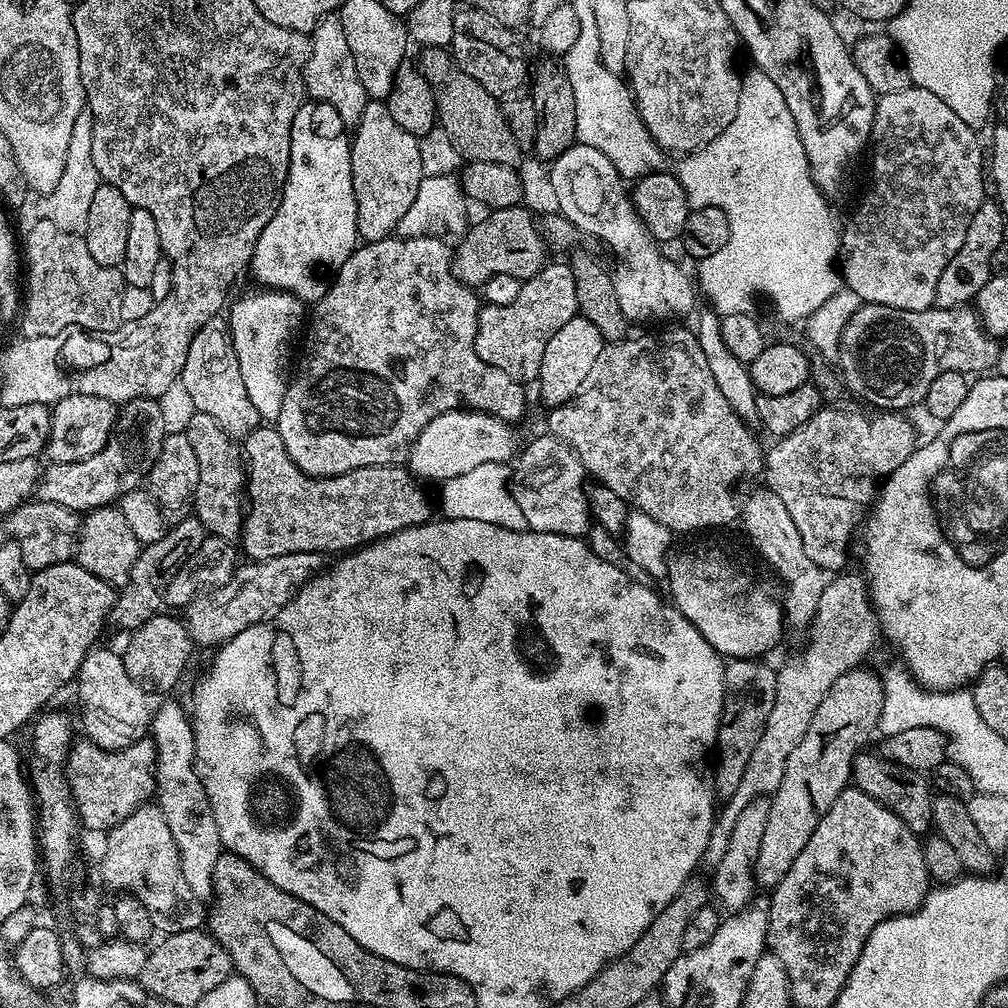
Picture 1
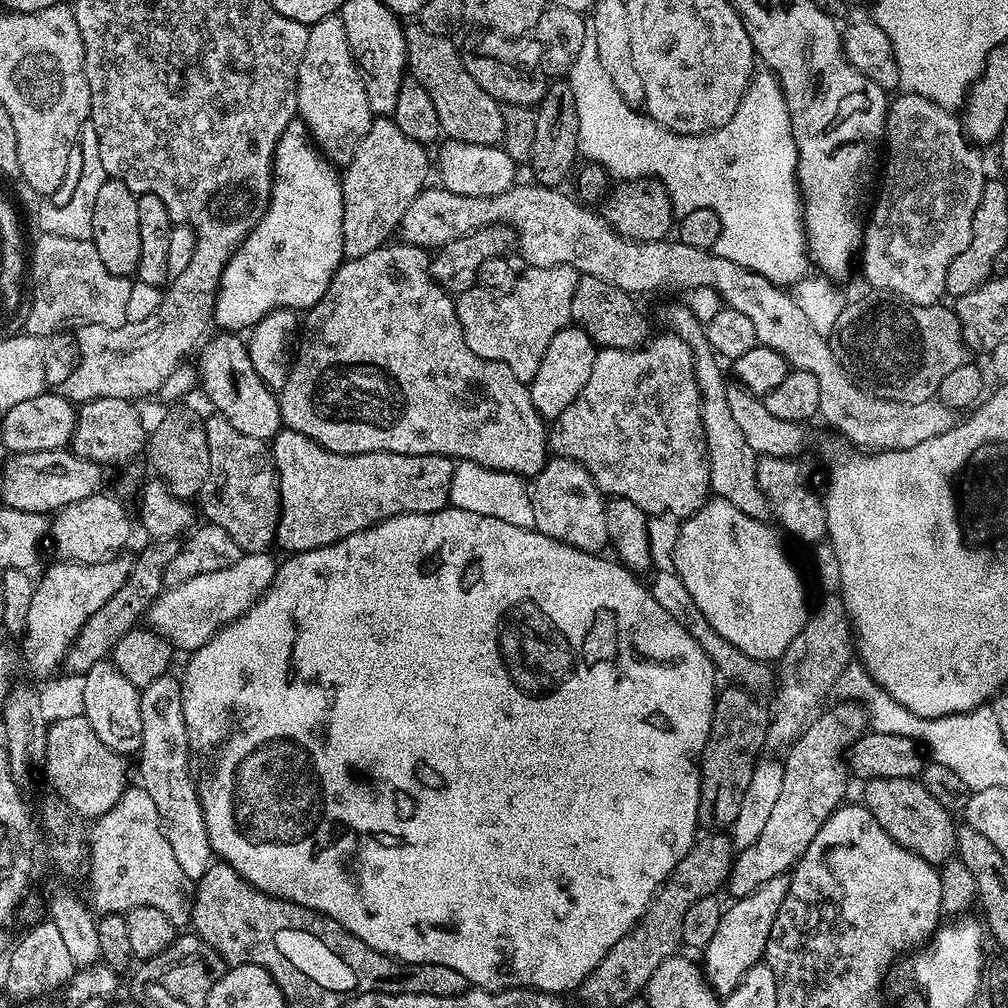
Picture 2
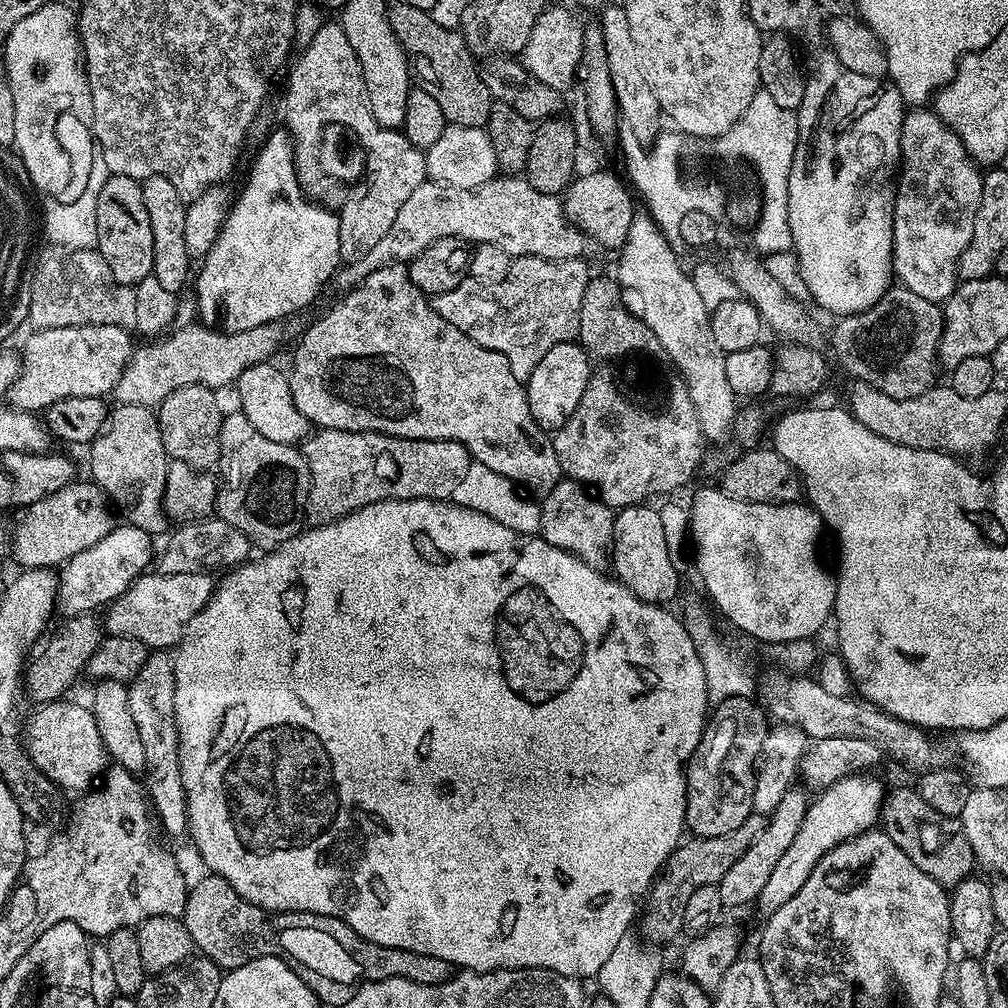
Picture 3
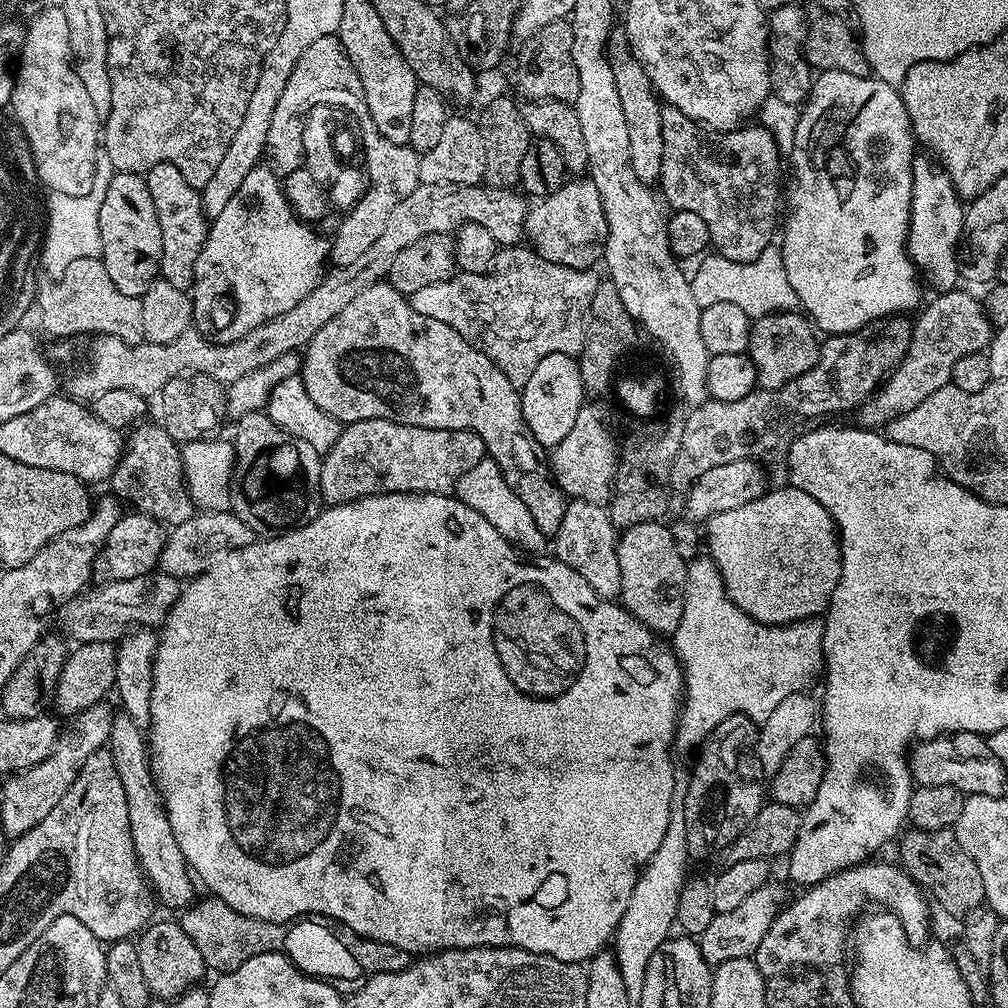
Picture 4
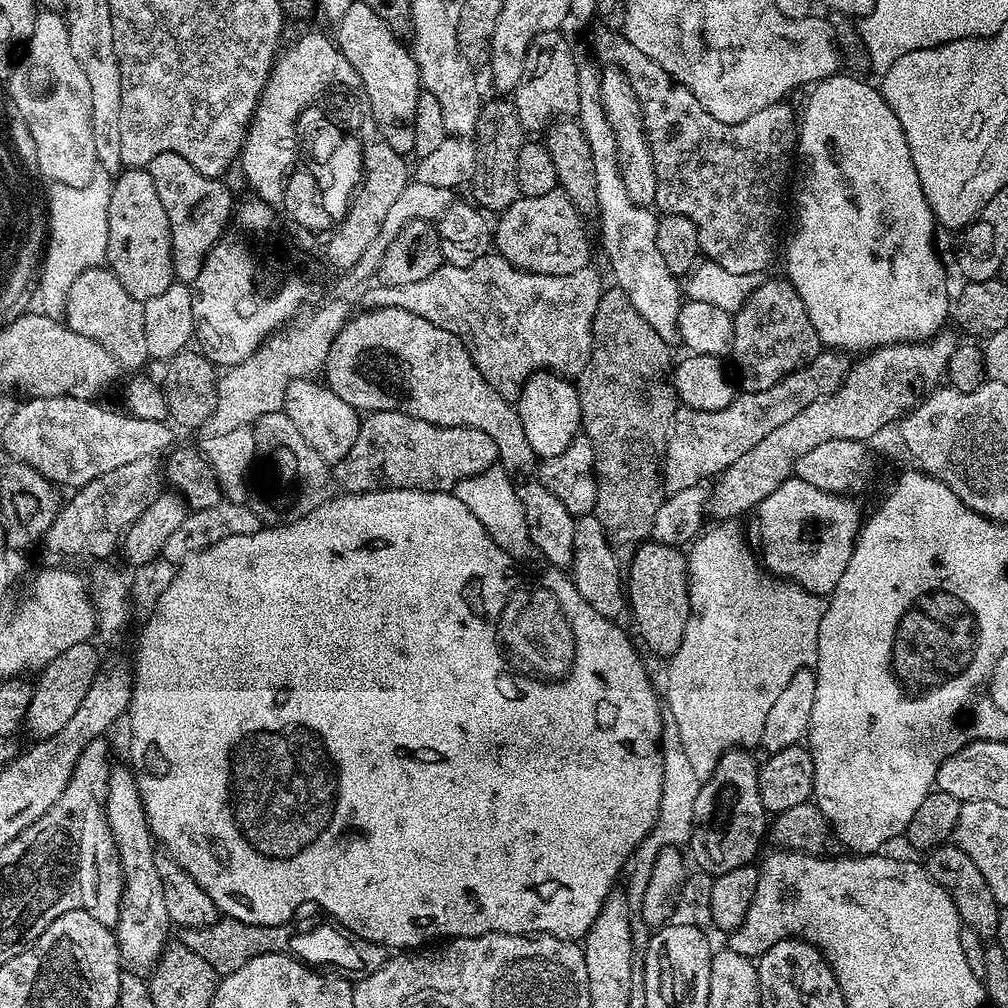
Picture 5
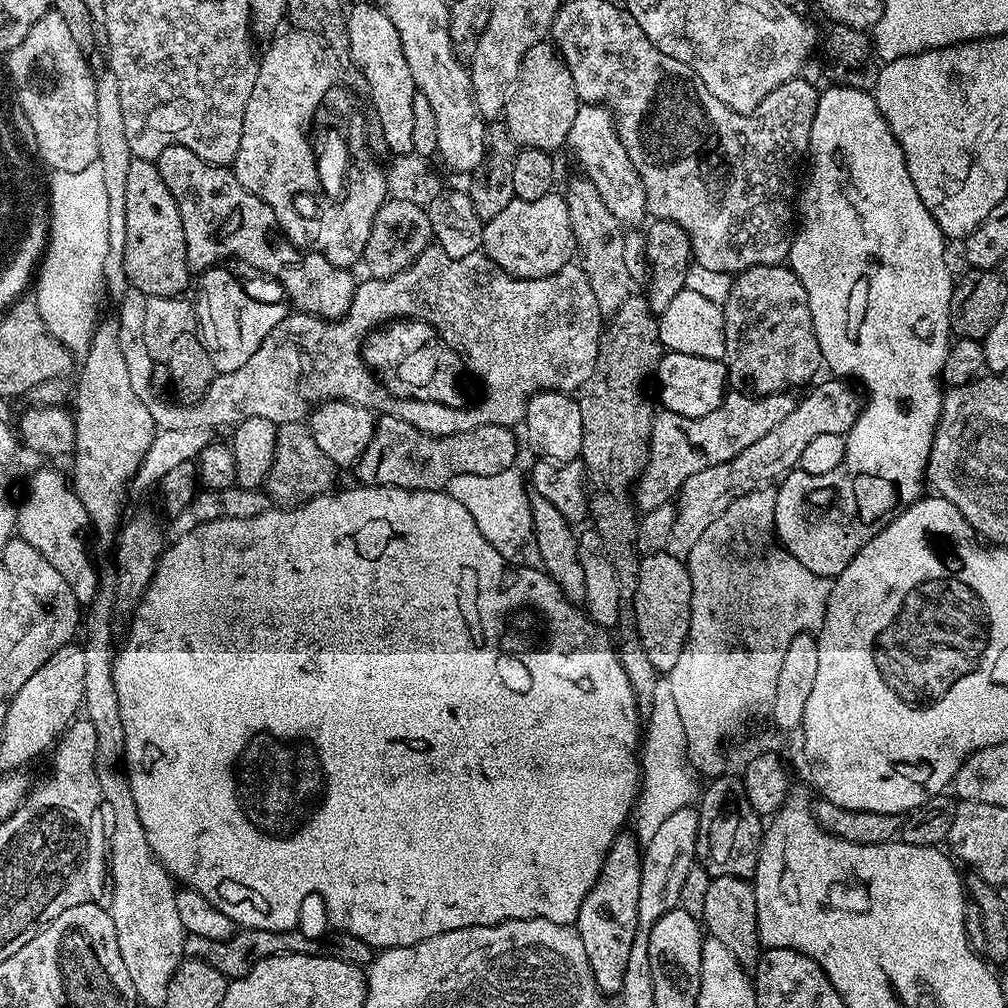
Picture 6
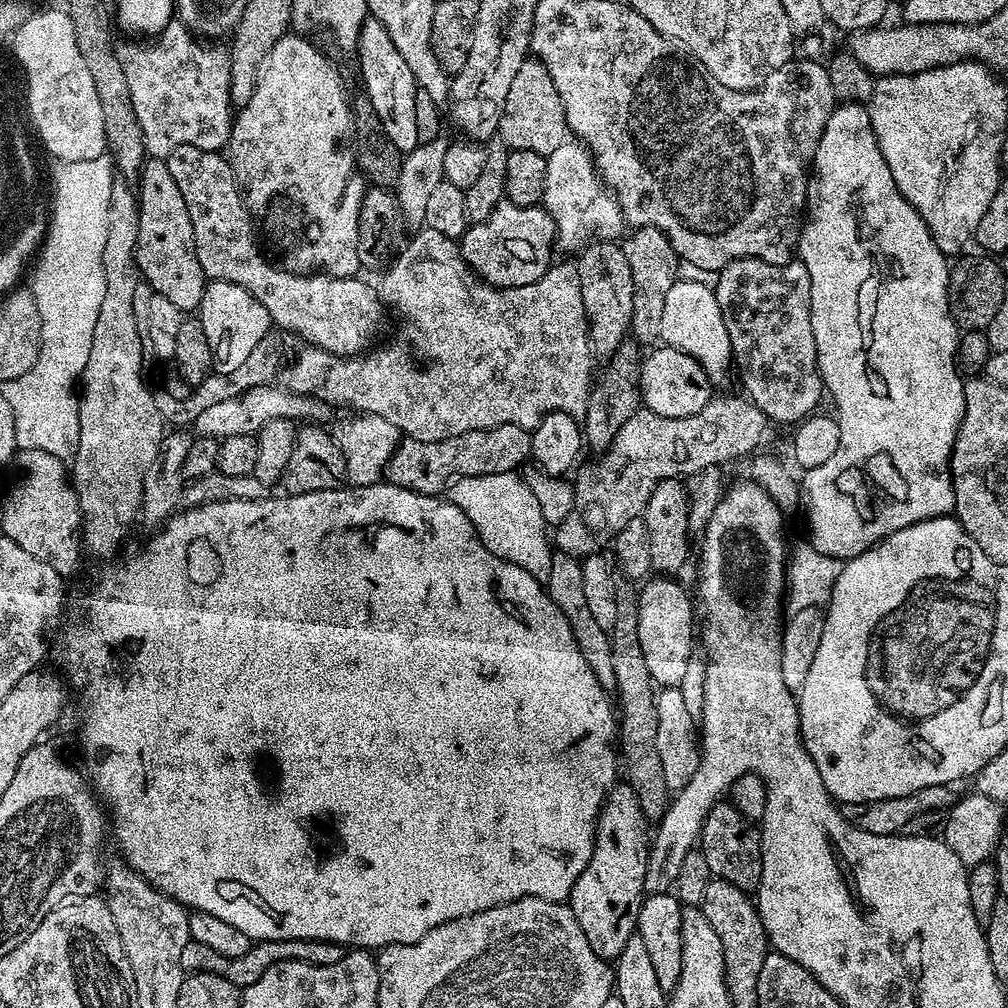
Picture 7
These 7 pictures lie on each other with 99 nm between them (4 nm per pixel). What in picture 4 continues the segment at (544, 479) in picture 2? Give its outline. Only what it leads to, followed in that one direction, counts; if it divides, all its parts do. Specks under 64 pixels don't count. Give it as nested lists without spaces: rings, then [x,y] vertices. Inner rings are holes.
[[[569,499],[562,526],[558,526],[554,537],[554,556],[570,570],[578,570],[591,588],[604,600],[615,601],[622,586],[622,566],[618,562],[616,542],[618,529],[612,524],[607,507],[594,502]]]

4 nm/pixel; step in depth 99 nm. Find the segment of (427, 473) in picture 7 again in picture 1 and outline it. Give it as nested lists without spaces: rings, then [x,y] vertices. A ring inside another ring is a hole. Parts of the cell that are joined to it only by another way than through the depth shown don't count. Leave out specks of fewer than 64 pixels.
[[[272,426],[255,428],[243,437],[242,459],[246,469],[246,515],[242,520],[242,545],[248,555],[245,557],[252,562],[299,552],[347,554],[403,528],[427,524],[434,516],[434,504],[428,501],[424,493],[425,485],[407,467],[383,464],[350,470],[337,476],[307,476],[292,461],[290,454],[286,454],[286,446]]]

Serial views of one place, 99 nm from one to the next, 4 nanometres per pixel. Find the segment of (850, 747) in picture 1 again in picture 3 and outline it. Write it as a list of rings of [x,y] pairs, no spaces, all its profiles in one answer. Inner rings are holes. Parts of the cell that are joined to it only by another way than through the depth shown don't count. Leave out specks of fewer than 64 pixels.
[[[796,786],[788,791],[782,802],[778,802],[754,846],[750,846],[750,850],[746,850],[746,854],[742,854],[742,858],[738,858],[738,862],[734,862],[734,866],[730,866],[730,870],[726,870],[726,874],[720,879],[718,887],[725,909],[744,908],[751,900],[752,903],[759,901],[762,889],[770,879],[770,873],[774,871],[774,865],[780,861],[782,854],[786,854],[786,850],[790,850],[790,842],[794,842],[794,837],[798,835],[798,828],[806,818],[809,803],[809,793]]]

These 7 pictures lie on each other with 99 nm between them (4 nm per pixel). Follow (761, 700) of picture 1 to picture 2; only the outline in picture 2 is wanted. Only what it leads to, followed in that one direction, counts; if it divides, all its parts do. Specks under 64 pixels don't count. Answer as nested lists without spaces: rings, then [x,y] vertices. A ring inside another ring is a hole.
[[[728,686],[716,698],[712,729],[700,765],[700,801],[698,814],[700,824],[708,830],[724,830],[738,818],[742,798],[746,798],[746,786],[750,786],[750,774],[756,761],[765,751],[768,739],[770,712],[755,700],[751,691],[740,686]]]

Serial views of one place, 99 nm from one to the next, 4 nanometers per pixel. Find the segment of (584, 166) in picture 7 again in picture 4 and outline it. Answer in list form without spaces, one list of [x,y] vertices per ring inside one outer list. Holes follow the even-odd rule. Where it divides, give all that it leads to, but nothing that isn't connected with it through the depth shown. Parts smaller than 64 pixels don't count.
[[[613,27],[608,36],[608,61],[614,70],[614,82],[618,82],[618,98],[622,101],[622,114],[626,114],[626,127],[630,130],[630,154],[634,174],[644,184],[655,185],[662,170],[662,118],[661,101],[652,87],[640,60],[628,47],[628,35],[623,27]]]

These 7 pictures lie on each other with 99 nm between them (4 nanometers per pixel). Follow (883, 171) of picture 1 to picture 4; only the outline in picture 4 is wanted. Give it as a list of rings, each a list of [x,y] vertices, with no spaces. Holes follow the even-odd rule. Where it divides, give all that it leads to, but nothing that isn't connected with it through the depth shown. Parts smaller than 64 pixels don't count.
[[[917,155],[912,161],[912,209],[908,223],[908,257],[915,262],[923,275],[925,272],[932,279],[937,293],[951,292],[959,285],[956,283],[961,283],[956,249],[960,247],[965,211],[961,196],[954,190],[950,178],[939,163],[931,155]]]

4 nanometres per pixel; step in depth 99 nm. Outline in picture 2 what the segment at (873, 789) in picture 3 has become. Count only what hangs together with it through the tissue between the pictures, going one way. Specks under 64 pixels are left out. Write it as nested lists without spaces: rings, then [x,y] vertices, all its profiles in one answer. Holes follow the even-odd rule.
[[[787,875],[770,878],[770,882],[766,882],[766,886],[758,886],[758,890],[754,890],[754,894],[746,894],[733,899],[731,901],[732,905],[729,908],[727,905],[721,911],[718,930],[714,930],[714,938],[710,938],[710,942],[702,950],[702,956],[704,956],[704,960],[702,959],[702,971],[717,997],[723,998],[731,994],[738,986],[738,982],[742,982],[746,970],[750,970],[763,961],[766,942],[770,938],[770,926],[774,926],[774,918],[786,898],[788,882],[789,877]]]

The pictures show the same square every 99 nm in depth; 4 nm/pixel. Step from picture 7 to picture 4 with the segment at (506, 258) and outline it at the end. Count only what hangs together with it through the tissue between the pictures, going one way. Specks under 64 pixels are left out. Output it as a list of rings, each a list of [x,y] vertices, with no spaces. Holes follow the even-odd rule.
[[[572,178],[554,194],[537,199],[524,219],[524,236],[532,251],[550,262],[571,268],[596,268],[604,259],[608,237],[606,210],[598,186],[587,178]]]

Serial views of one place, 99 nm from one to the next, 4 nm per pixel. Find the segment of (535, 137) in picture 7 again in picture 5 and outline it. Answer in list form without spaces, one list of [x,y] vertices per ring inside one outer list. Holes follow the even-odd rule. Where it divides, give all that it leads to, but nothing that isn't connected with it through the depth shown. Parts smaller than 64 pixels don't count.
[[[563,31],[543,32],[528,43],[526,62],[522,66],[522,79],[514,93],[516,113],[525,133],[543,133],[548,125],[561,119],[572,118],[580,110],[578,70],[580,64],[563,36]]]

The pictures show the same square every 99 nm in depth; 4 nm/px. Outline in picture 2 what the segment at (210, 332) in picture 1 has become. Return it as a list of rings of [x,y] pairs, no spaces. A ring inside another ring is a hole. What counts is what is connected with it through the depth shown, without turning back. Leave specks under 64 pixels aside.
[[[227,330],[215,333],[217,336],[203,341],[198,363],[198,384],[208,395],[215,411],[225,416],[242,434],[250,434],[250,438],[268,442],[280,431],[280,402],[277,393],[258,378],[254,370],[254,362],[250,362],[247,343],[239,335]],[[241,339],[241,340],[240,340]],[[204,348],[204,349],[203,349]]]

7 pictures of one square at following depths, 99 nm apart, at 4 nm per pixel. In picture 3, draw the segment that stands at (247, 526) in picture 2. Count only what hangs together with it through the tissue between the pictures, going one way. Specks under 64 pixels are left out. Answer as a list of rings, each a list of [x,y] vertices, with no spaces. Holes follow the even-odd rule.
[[[233,410],[232,413],[225,415],[221,422],[220,430],[220,454],[222,459],[219,461],[218,468],[224,471],[224,480],[217,483],[216,486],[216,511],[215,515],[219,519],[224,520],[230,526],[234,526],[238,530],[242,530],[242,534],[246,534],[249,545],[253,549],[271,550],[277,548],[282,542],[286,542],[290,538],[294,538],[306,524],[306,509],[308,507],[308,491],[310,490],[310,470],[308,463],[304,457],[303,451],[299,447],[291,444],[283,444],[282,442],[274,442],[270,438],[265,438],[263,434],[258,434],[258,430],[254,430],[254,426],[250,426],[250,418],[246,418],[246,414],[239,410]]]

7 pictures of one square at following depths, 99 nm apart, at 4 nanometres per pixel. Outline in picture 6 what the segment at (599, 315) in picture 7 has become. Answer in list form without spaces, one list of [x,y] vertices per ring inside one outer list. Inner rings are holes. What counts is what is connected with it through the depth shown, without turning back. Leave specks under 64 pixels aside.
[[[583,174],[575,175],[570,177],[568,185],[562,188],[570,214],[570,226],[574,230],[574,256],[580,269],[586,274],[586,282],[590,282],[590,290],[594,290],[601,317],[611,318],[618,306],[622,306],[622,302],[633,291],[634,284],[633,276],[626,270],[622,225],[614,218],[614,214],[610,214],[610,210],[606,210],[606,202],[602,202],[602,194],[598,194],[594,182],[590,182]]]

